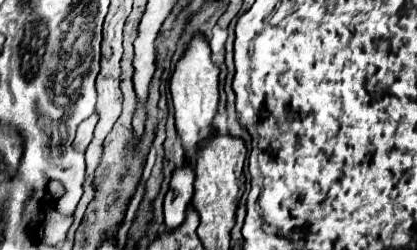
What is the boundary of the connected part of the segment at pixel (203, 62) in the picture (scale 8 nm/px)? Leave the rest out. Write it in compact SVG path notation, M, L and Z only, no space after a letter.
M197 33L187 45L183 57L177 61L173 77L171 77L175 123L177 123L177 133L183 139L183 149L187 159L193 159L197 145L213 133L213 117L217 113L217 101L219 101L217 79L219 79L219 69L211 59L209 41L203 33Z

